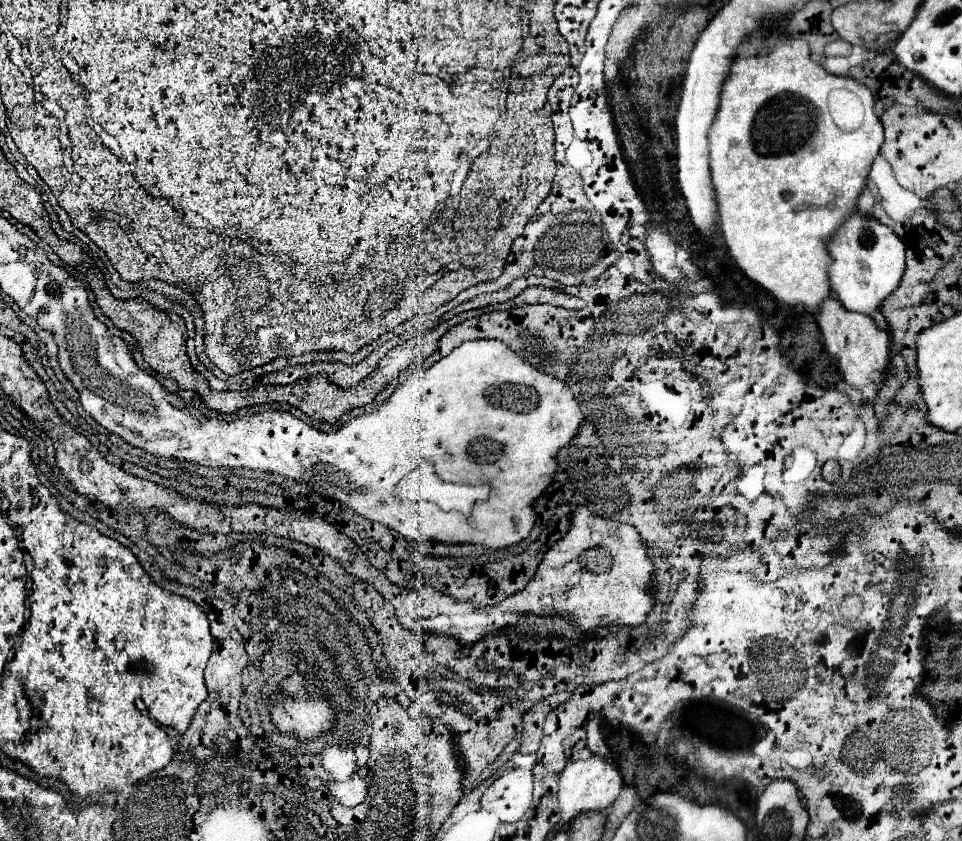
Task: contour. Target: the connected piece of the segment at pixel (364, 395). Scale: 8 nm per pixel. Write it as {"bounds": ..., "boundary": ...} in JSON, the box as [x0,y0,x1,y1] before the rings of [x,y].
{"bounds":[279,360,383,424],"boundary":[[[383,360],[379,364],[379,368],[365,380],[361,380],[357,386],[353,388],[339,388],[333,382],[329,382],[329,378],[325,378],[323,374],[303,380],[303,382],[295,382],[289,386],[279,386],[279,400],[285,404],[295,406],[297,410],[301,410],[303,414],[307,414],[313,420],[321,420],[321,422],[329,422],[335,424],[345,412],[359,408],[359,406],[367,406],[375,400],[375,396],[383,390]]]}

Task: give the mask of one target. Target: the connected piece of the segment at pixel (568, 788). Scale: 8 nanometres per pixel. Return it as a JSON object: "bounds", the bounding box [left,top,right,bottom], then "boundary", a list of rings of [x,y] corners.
{"bounds":[559,756,623,822],"boundary":[[[589,756],[587,760],[575,760],[567,764],[559,780],[559,806],[563,822],[569,822],[583,812],[605,810],[615,802],[621,788],[623,788],[623,778],[619,770],[613,764],[605,762],[601,756]]]}

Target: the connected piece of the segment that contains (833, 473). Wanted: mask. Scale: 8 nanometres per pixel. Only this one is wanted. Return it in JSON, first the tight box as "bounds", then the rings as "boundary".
{"bounds":[823,460,841,482],"boundary":[[[833,460],[825,462],[825,466],[823,466],[823,478],[825,478],[827,482],[835,482],[835,480],[839,480],[839,476],[841,476],[839,464],[833,462]]]}

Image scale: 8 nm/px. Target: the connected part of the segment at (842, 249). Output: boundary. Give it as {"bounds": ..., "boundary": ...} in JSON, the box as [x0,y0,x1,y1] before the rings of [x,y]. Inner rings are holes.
{"bounds":[827,210,905,316],"boundary":[[[859,210],[851,212],[839,230],[827,240],[827,252],[831,254],[829,282],[847,310],[875,316],[883,300],[899,286],[905,268],[905,244],[897,234],[883,226],[873,216],[865,216]]]}

